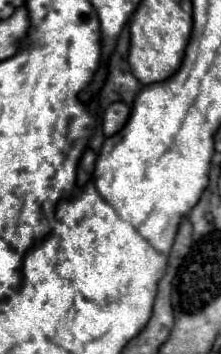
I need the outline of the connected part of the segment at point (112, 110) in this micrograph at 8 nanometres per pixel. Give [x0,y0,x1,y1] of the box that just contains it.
[102,102,130,136]

